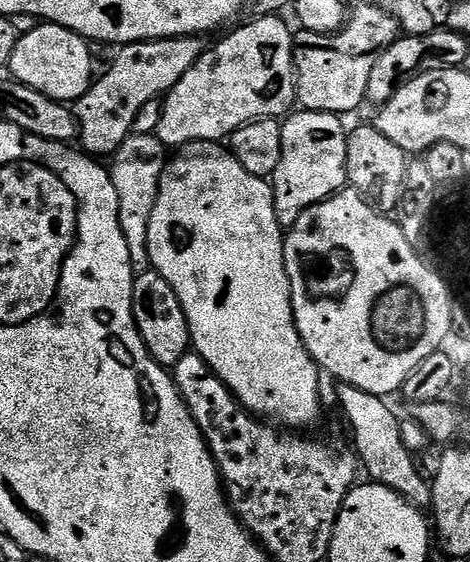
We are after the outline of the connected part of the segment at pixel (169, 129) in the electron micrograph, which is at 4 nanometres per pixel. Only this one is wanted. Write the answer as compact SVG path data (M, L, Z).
M280 16L249 19L246 25L229 33L217 46L206 48L205 54L197 60L175 83L171 92L163 98L162 119L155 136L166 147L184 147L193 141L224 142L233 136L233 132L252 121L281 119L294 108L297 99L297 72L293 66L294 30L289 30Z

